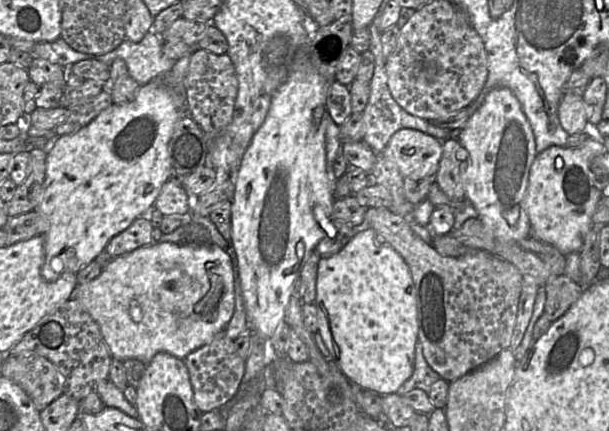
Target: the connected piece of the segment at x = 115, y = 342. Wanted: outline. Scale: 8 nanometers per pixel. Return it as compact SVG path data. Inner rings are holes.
M152 242L149 245L112 258L97 278L87 283L77 284L72 298L75 298L98 324L112 358L120 361L134 358L147 365L157 353L167 352L184 359L190 352L209 344L218 335L224 334L223 331L235 308L232 261L229 254L216 244Z

